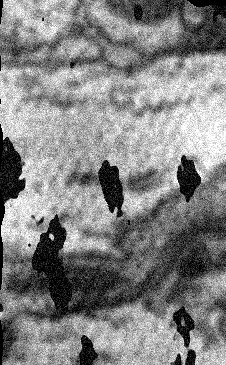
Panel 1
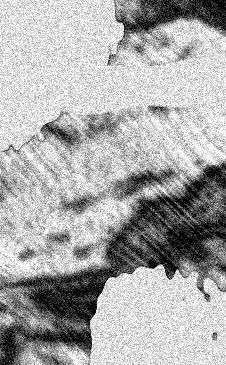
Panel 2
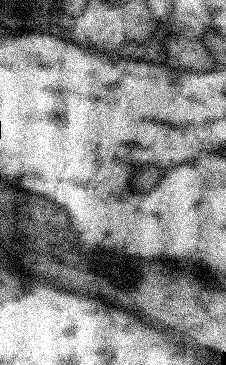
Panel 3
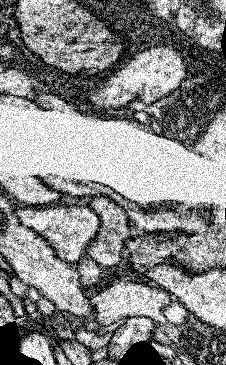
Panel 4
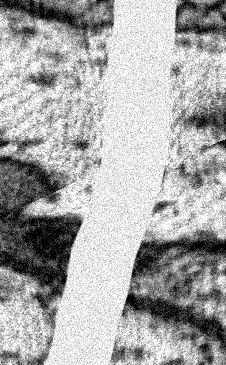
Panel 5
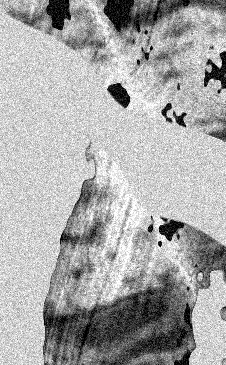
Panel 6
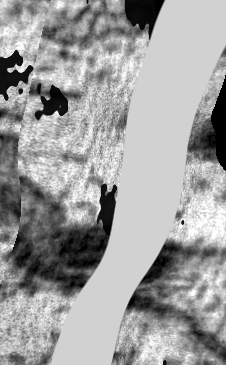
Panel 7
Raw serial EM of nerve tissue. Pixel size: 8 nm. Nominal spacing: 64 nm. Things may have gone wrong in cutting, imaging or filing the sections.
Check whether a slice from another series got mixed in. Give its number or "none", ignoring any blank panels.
4

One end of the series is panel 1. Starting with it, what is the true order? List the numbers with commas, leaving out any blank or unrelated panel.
1, 2, 7, 5, 6, 3

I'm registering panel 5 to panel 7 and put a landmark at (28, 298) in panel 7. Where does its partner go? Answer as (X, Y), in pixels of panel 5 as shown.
(20, 293)

